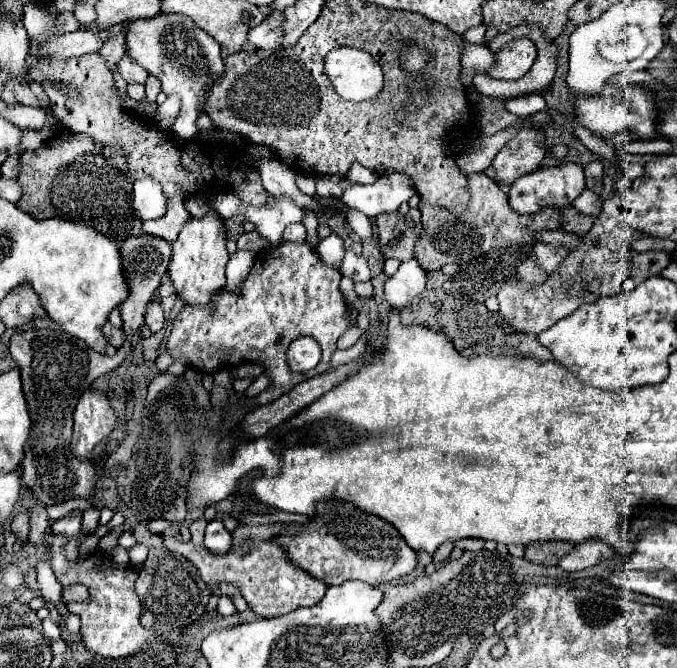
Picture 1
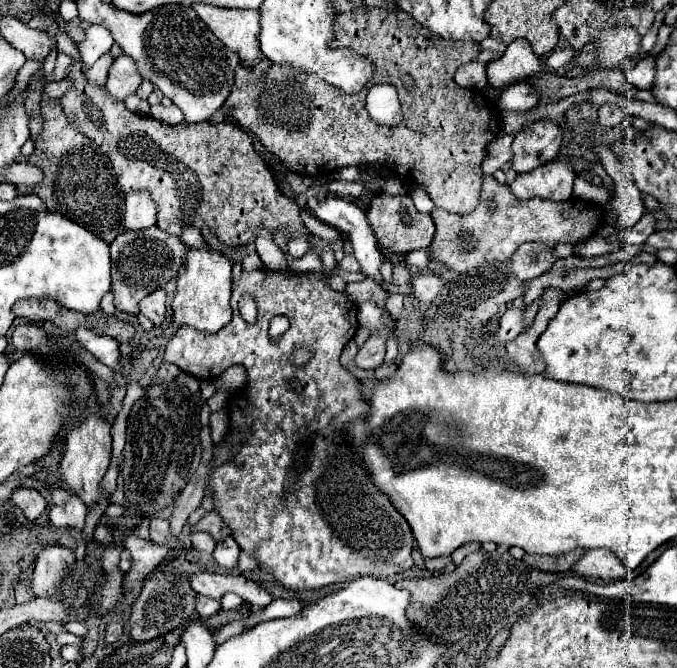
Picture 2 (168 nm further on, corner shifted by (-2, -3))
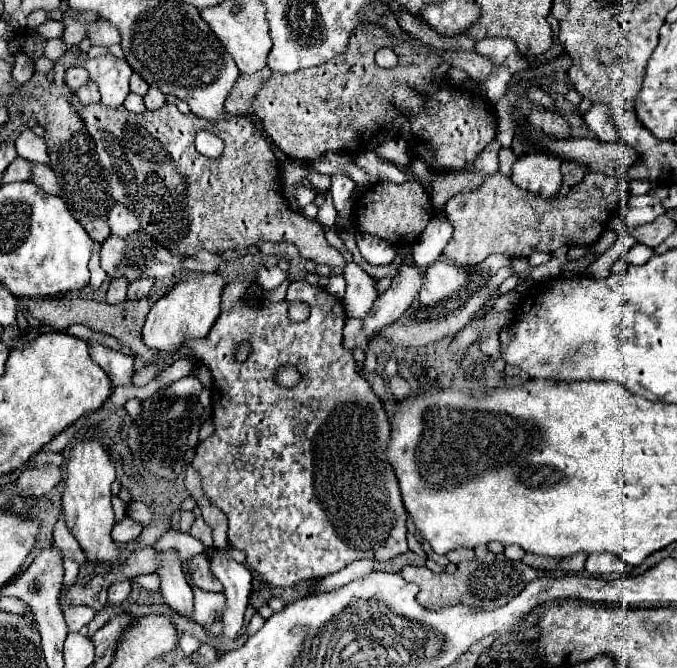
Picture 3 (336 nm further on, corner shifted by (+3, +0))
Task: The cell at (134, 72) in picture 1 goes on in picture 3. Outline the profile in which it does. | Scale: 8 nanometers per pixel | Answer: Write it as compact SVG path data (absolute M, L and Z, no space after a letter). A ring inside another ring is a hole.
M104 54L88 60L86 70L90 72L90 80L96 82L102 94L102 102L110 108L122 106L122 102L130 92L130 86L128 86L128 80L132 76L130 64L124 58Z

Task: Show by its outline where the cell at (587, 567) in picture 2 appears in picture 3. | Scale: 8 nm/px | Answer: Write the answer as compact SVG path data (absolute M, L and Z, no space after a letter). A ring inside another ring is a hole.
M604 552L604 554L590 554L584 564L584 570L590 576L614 576L628 572L628 564L624 564L624 560L620 560L616 554Z

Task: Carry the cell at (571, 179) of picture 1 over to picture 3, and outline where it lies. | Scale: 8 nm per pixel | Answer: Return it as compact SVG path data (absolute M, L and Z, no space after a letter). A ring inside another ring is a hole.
M528 154L514 162L512 182L532 194L552 198L562 186L560 158L550 158L546 154Z

